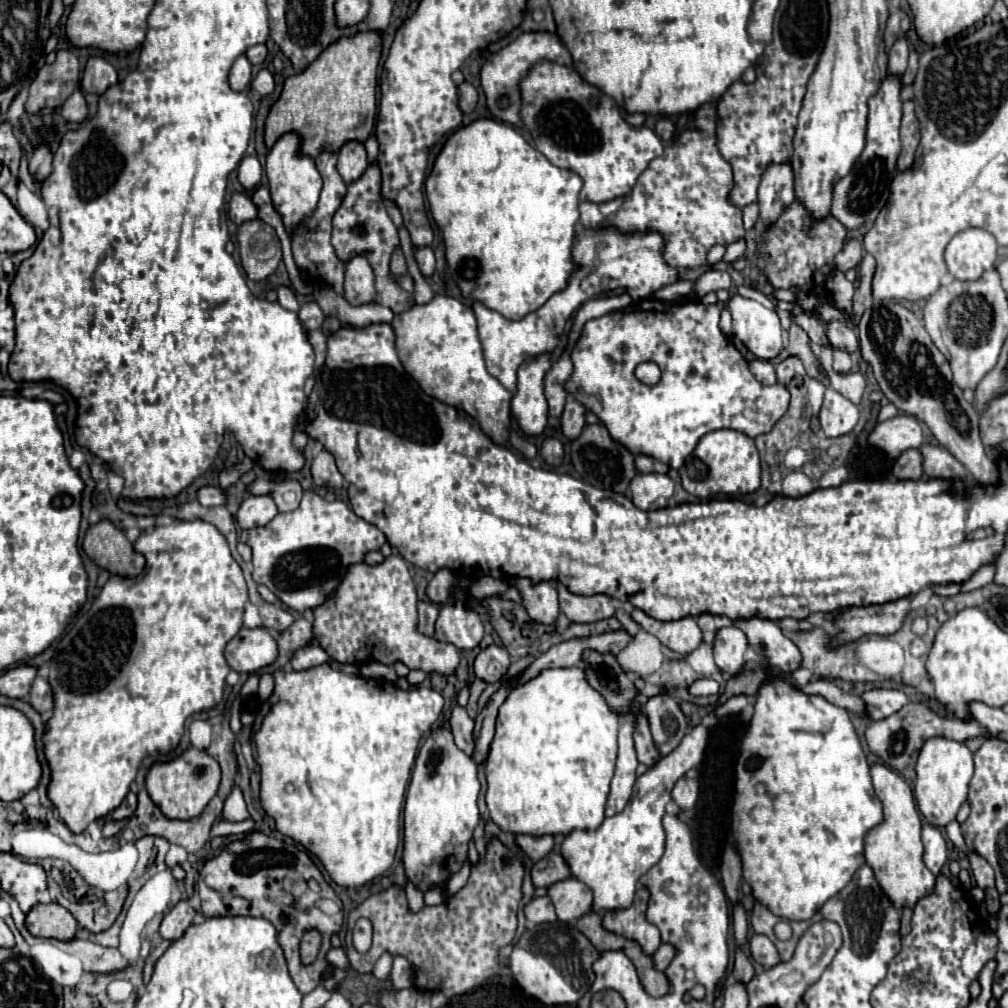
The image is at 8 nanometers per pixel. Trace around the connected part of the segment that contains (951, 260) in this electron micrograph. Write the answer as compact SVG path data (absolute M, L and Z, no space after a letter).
M979 227L965 229L957 233L945 249L947 269L961 281L979 279L983 271L993 269L997 261L997 247L999 245L989 231Z

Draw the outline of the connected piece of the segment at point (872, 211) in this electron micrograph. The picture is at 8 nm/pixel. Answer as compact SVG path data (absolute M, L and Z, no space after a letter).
M887 75L887 79L881 83L881 89L877 91L877 95L873 95L869 101L867 145L865 145L863 153L859 155L857 163L853 165L851 173L847 177L843 177L839 183L835 183L831 213L849 231L873 225L881 207L885 207L885 203L889 199L889 189L891 189L891 181L897 171L897 157L901 151L899 125L901 125L903 113L901 113L899 91L901 91L901 81L893 75Z

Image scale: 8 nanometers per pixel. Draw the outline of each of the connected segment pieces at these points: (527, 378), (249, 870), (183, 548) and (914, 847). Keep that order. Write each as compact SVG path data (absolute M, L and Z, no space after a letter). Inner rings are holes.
M545 353L533 359L527 359L519 367L519 373L517 373L519 385L511 401L511 411L519 427L527 435L539 435L547 425L547 399L543 391L543 379L551 365L553 365L551 353Z
M251 831L243 839L233 841L223 847L223 851L207 859L201 877L197 881L197 893L201 897L201 913L205 917L219 917L219 915L249 915L249 917L263 917L269 919L279 929L279 943L285 951L289 973L301 993L313 991L325 969L325 955L331 949L331 935L337 933L343 925L343 913L327 915L317 907L319 899L333 899L341 905L335 891L327 885L317 865L309 859L307 851L301 851L295 845L285 845L275 837L265 833ZM281 913L291 915L293 921L281 921ZM317 929L323 937L319 955L315 963L301 965L299 961L299 943L305 931Z
M195 519L195 521L173 521L169 527L157 525L149 533L141 533L139 535L139 539L135 541L135 551L143 553L145 559L147 559L147 565L145 565L143 573L137 575L135 579L111 575L109 581L105 583L103 591L99 593L99 597L91 605L91 609L85 615L79 615L73 621L73 625L67 631L67 635L63 635L59 639L57 649L55 649L55 657L51 659L51 665L49 665L51 673L49 673L47 681L51 683L53 695L55 695L53 717L47 721L45 735L43 735L45 757L47 757L49 767L51 767L49 799L57 807L59 817L67 823L67 827L73 833L85 831L91 821L101 819L107 813L111 813L113 809L117 809L121 805L121 801L127 797L129 787L135 781L137 771L139 771L143 759L149 757L149 755L155 755L155 753L161 753L161 755L171 753L179 745L179 741L183 737L185 721L193 713L209 711L217 703L221 703L223 691L225 691L225 677L231 671L231 667L225 661L223 651L225 651L225 645L229 643L229 639L233 639L233 635L237 635L237 631L243 627L243 611L245 611L245 603L249 599L247 597L247 585L245 585L245 579L243 579L241 567L231 557L227 539L217 531L217 527L213 527L211 523L201 521L201 519Z
M885 763L871 765L871 779L875 795L883 803L885 823L871 829L865 839L867 865L873 867L879 885L883 887L883 891L897 909L915 907L919 899L933 891L937 877L923 863L925 847L921 843L921 815L915 805L913 791L905 783L905 779L897 775L897 771L893 771L891 767L885 767Z

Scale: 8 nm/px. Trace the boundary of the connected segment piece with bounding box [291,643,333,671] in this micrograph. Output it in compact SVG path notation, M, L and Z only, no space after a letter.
M313 643L313 645L305 647L305 649L299 649L299 651L293 655L291 665L293 665L293 669L299 671L299 669L317 667L317 665L323 665L323 663L329 663L329 661L333 661L331 655L329 655L323 647L319 647L317 643Z

